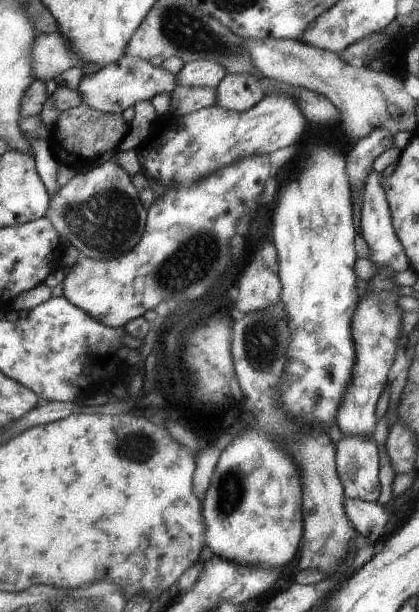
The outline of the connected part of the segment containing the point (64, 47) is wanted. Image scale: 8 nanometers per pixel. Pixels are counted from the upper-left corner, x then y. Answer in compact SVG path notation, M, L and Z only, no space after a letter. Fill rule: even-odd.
M58 32L38 35L33 52L33 78L42 82L54 79L73 67L80 67L79 56L71 49L69 41Z

